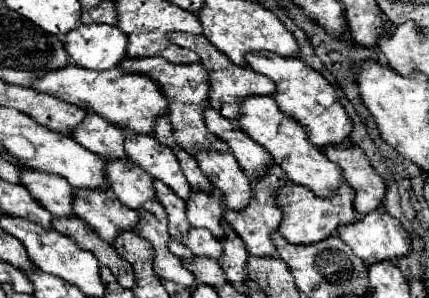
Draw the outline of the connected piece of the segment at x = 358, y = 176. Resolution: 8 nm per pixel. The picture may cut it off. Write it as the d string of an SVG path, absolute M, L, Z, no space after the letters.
M350 138L344 140L344 144L328 144L328 148L322 150L328 160L340 166L344 180L354 188L354 210L360 216L378 210L386 184L370 166L364 150L352 144Z

